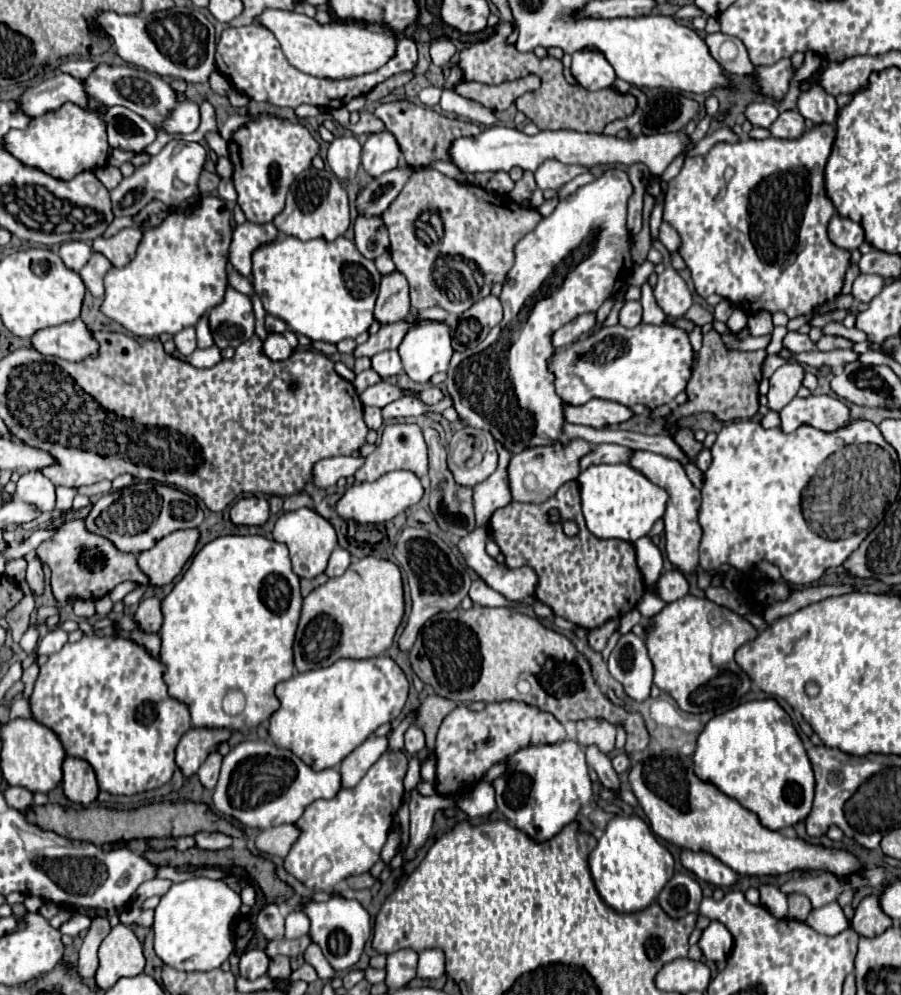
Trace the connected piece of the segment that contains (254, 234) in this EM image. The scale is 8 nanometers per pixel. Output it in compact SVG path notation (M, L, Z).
M244 222L234 228L232 242L230 242L230 264L246 278L252 274L252 252L266 242L272 242L278 238L278 230L272 222L266 222L262 226L254 222Z

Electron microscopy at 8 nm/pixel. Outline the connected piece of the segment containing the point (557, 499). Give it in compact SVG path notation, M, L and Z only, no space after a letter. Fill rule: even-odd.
M576 480L562 484L560 490L542 504L510 502L508 506L498 508L490 516L488 530L510 568L530 566L538 574L536 598L550 606L556 616L562 616L584 630L594 630L606 620L624 616L636 608L646 592L642 572L636 564L634 544L618 540L602 542L586 530ZM550 508L558 508L562 520L574 520L578 524L578 534L570 538L564 534L562 522L552 524L548 520Z

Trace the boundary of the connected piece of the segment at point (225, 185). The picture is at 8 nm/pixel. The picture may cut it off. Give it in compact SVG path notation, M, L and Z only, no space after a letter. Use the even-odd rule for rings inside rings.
M222 178L220 180L218 196L226 202L235 202L237 200L237 193L231 179Z

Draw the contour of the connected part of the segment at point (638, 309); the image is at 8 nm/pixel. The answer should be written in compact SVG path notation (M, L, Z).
M624 302L624 306L620 308L620 324L624 328L634 328L642 322L642 306L640 302Z

